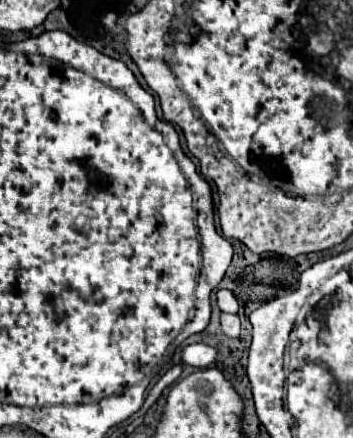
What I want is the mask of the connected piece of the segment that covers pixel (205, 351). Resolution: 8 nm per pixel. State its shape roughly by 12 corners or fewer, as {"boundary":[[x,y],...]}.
{"boundary":[[205,343],[183,347],[185,365],[205,369],[215,363],[217,351]]}

